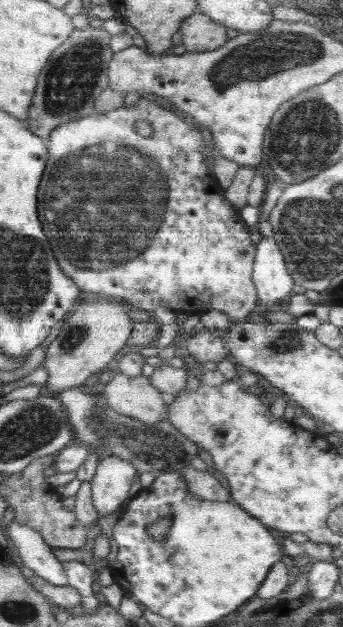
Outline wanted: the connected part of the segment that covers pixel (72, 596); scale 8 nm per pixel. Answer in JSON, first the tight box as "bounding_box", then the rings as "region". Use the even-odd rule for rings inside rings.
{"bounding_box":[21,566,82,610],"region":[[[21,566],[21,571],[25,574],[25,579],[32,584],[41,595],[52,599],[62,609],[70,610],[78,607],[82,603],[82,595],[78,589],[74,589],[69,585],[58,586],[45,581],[41,576],[37,575],[32,569]]]}

